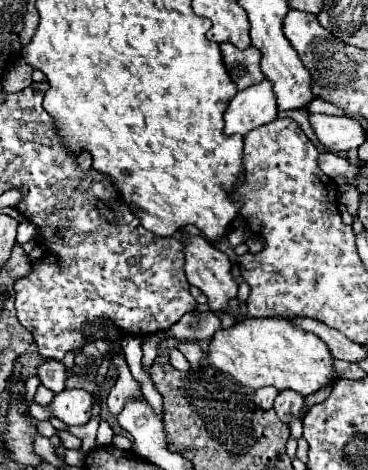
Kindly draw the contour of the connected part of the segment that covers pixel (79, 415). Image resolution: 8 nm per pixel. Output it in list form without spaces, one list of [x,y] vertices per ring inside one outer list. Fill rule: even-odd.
[[[64,389],[56,393],[50,407],[30,405],[30,413],[38,421],[46,421],[50,417],[58,417],[66,425],[82,425],[90,419],[90,403],[92,395],[84,389]]]

